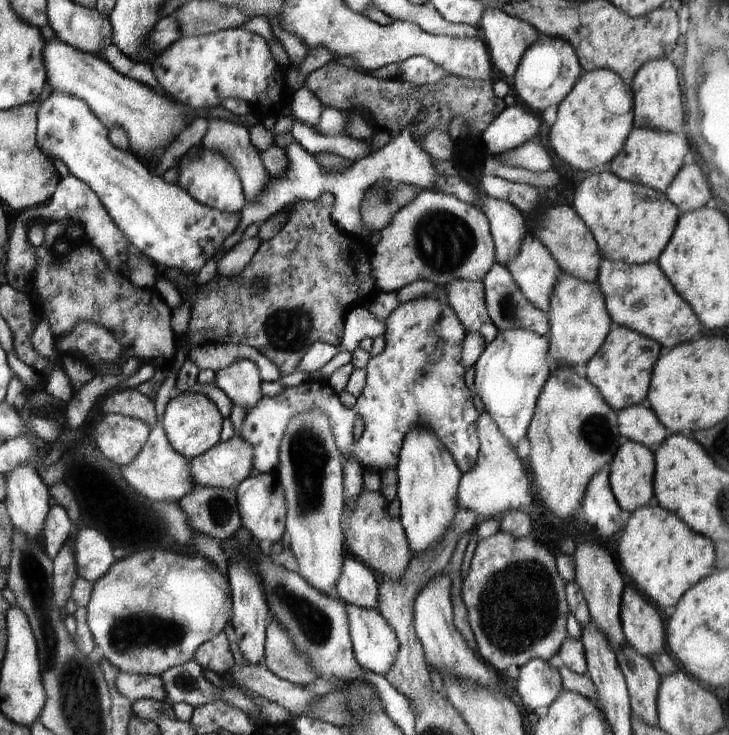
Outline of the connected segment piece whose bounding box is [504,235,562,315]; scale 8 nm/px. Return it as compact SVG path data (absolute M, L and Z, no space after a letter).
M525 235L518 254L504 266L520 286L526 300L538 310L550 314L550 292L554 290L562 270L546 246Z

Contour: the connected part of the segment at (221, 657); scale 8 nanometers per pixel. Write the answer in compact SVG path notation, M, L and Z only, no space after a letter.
M220 632L217 636L204 642L197 649L194 660L202 670L210 670L222 676L224 660L232 660L232 650L225 632Z

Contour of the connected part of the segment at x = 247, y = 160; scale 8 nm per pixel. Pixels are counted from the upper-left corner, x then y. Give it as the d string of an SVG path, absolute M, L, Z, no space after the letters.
M208 117L207 121L208 130L202 138L202 148L221 155L234 168L240 178L247 202L257 199L270 175L261 166L259 151L251 144L249 128L222 118Z

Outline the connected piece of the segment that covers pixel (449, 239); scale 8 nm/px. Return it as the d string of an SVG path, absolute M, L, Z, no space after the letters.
M436 189L421 190L410 204L406 204L392 216L386 228L376 233L380 234L380 241L368 249L375 292L398 293L401 288L414 280L430 280L435 282L436 286L443 288L456 280L481 281L496 263L490 223L478 205L458 200L456 196L438 192Z

